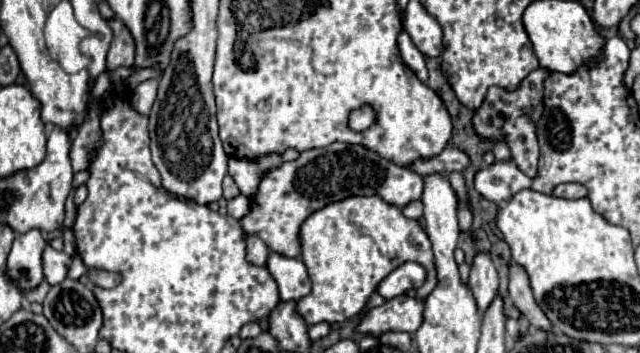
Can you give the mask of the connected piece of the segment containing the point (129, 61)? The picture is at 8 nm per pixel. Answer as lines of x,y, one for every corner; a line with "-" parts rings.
110,19
108,25
114,31
114,39
110,43
110,51
108,51
108,69
116,69
116,67
132,67
134,65
134,57
136,57
136,43
132,33
128,31
128,27
120,21
120,19

